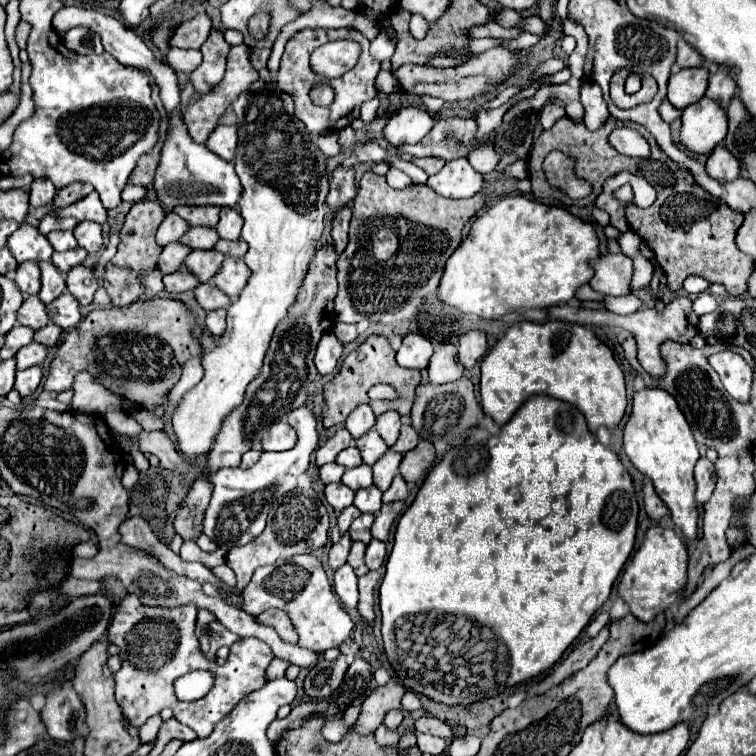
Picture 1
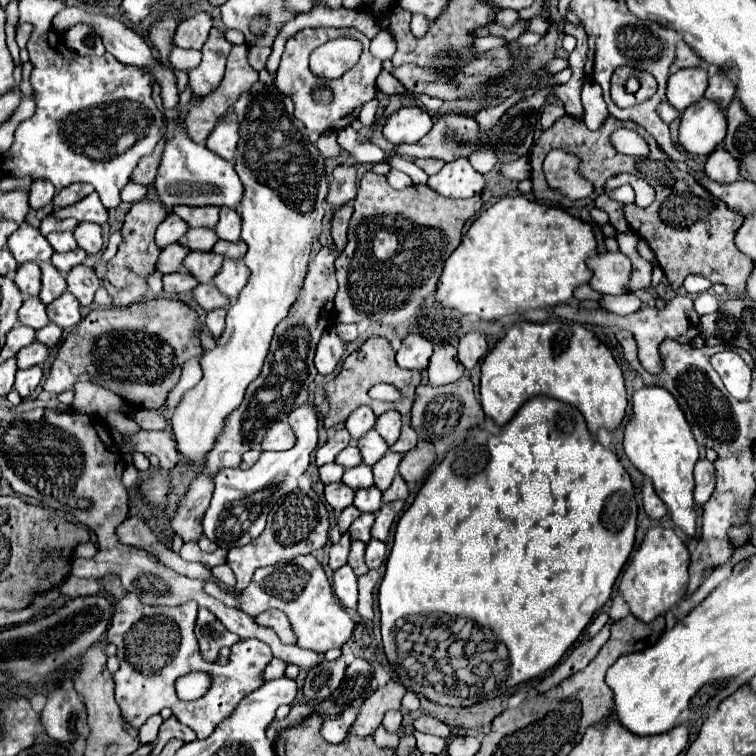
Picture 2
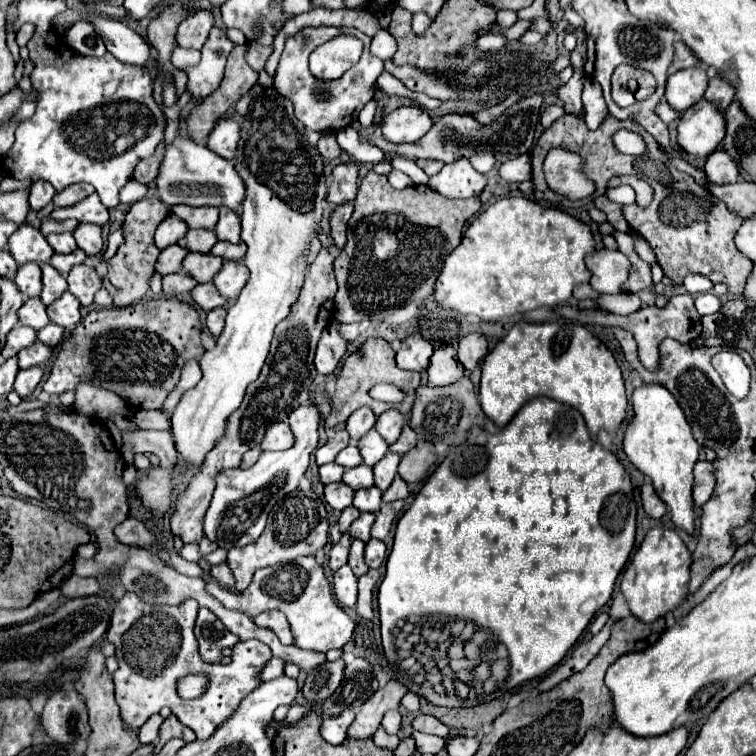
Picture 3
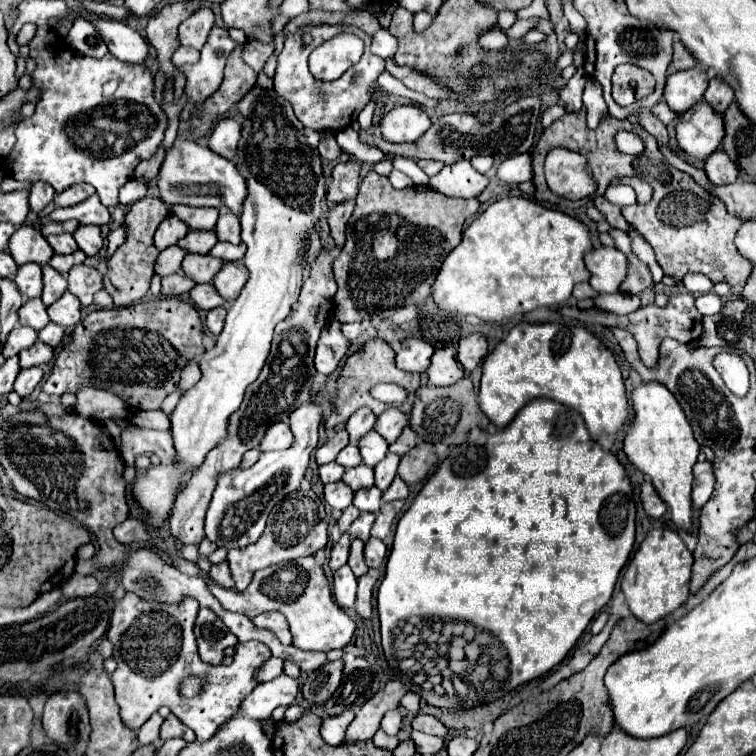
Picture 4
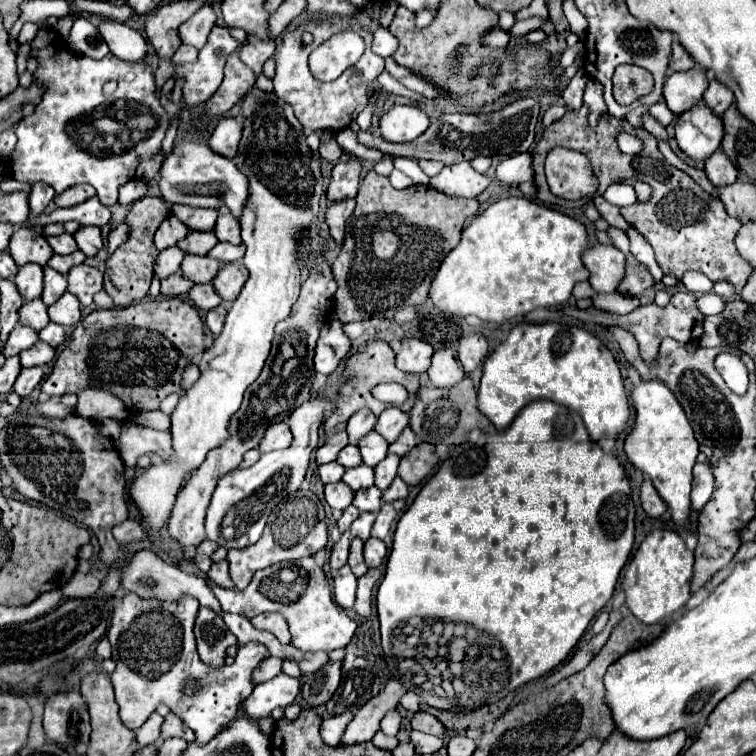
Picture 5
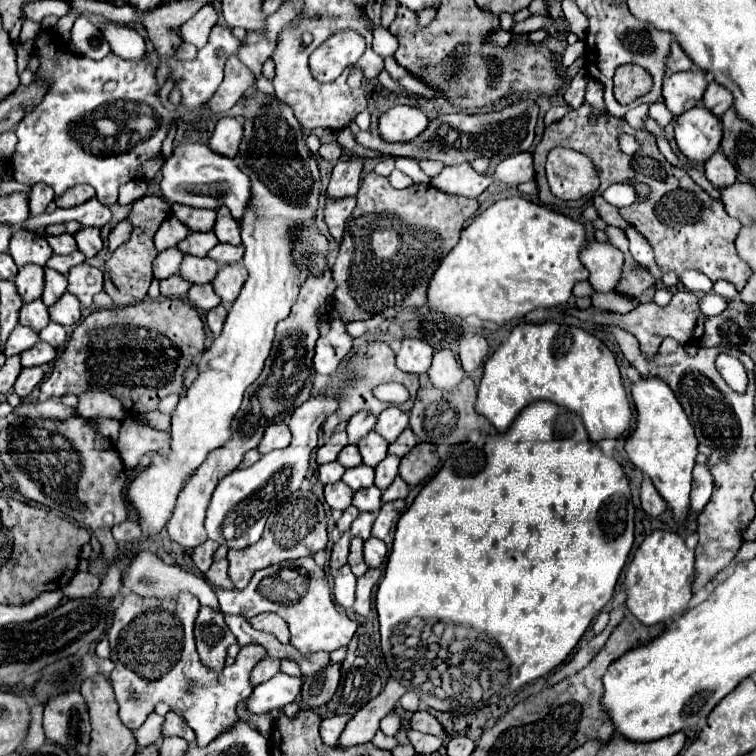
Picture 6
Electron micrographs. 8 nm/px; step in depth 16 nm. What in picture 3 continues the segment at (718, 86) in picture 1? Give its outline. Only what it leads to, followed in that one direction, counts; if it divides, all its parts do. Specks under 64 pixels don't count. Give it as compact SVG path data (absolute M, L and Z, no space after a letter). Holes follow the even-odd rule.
M712 76L704 98L714 102L720 110L726 110L728 104L734 100L734 86L724 76Z

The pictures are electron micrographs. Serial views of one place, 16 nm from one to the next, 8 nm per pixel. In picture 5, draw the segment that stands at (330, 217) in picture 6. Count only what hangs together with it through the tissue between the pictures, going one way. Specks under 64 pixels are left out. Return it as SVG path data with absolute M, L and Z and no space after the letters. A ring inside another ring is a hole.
M342 200L342 202L332 202L328 204L326 210L326 222L330 226L330 236L334 238L334 242L338 246L344 244L344 230L346 230L346 222L354 212L354 204L356 200Z

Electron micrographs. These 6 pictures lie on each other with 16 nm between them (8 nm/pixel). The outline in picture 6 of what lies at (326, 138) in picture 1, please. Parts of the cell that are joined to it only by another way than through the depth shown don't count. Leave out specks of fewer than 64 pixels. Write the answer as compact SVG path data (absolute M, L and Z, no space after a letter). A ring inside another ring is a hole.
M330 142L330 144L322 144L320 146L320 156L328 162L336 162L342 156L342 148L338 146L338 142Z

